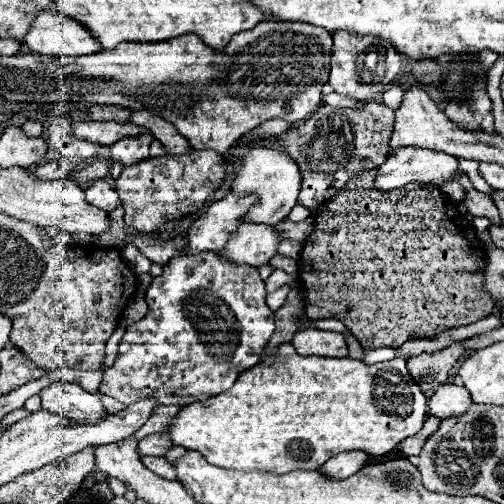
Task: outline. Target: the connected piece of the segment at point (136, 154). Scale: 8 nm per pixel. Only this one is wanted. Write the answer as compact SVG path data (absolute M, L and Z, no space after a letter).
M146 134L146 136L138 136L138 138L128 138L128 140L120 140L118 144L112 144L110 146L110 158L114 162L120 162L124 166L130 166L130 164L136 164L144 158L148 158L148 146L152 142L152 134Z

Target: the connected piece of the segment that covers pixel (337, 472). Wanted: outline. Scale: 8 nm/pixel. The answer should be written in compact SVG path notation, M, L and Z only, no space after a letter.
M342 452L342 454L336 454L330 460L326 460L320 466L320 472L328 478L344 480L344 478L356 474L364 466L366 460L368 460L368 456L362 456L362 452Z

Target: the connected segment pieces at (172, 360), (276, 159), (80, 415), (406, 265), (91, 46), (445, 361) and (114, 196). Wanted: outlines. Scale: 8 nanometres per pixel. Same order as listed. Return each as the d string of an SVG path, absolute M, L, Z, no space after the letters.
M216 252L174 256L164 264L164 272L152 280L146 302L148 314L136 324L140 332L124 332L116 360L104 372L98 388L100 394L116 398L126 406L148 396L156 398L158 404L188 406L226 392L244 370L260 362L262 350L274 332L274 312L266 306L264 282L256 268L230 264L228 260L218 258Z
M262 146L250 148L248 154L242 158L242 166L230 186L238 196L246 196L246 194L258 196L258 204L254 204L254 208L250 208L242 216L242 222L270 224L270 226L282 222L296 206L300 182L302 176L298 172L298 166L294 164L294 160L290 160L290 156L286 156L286 152L282 152L282 148L262 148Z
M56 382L40 392L42 410L54 412L74 424L98 424L108 412L104 410L100 396L78 388L74 382Z
M378 168L358 170L352 176L352 180L348 180L346 186L338 194L334 194L326 204L322 204L322 208L314 214L312 234L306 238L300 260L298 260L298 282L300 282L300 288L304 286L302 292L304 292L304 302L306 302L304 304L304 314L312 320L318 320L318 318L340 320L358 338L358 342L366 348L398 348L400 344L404 344L410 338L432 340L432 338L440 336L444 330L466 326L466 324L478 322L480 318L486 318L490 314L498 314L500 308L492 302L492 296L486 292L486 286L484 286L484 270L486 270L486 264L488 264L486 248L478 240L476 230L474 230L468 214L462 214L458 210L456 202L446 198L440 192L440 189L433 185L413 182L402 188L382 192L374 184L376 174L378 174Z
M48 10L34 16L24 42L32 52L54 56L84 56L102 50L102 46L98 46L82 24Z
M452 342L436 352L422 352L406 360L406 368L412 380L424 394L432 394L438 386L446 384L454 374L454 368L472 354L474 350L464 348L460 342Z
M94 180L94 186L86 190L86 200L104 212L112 212L118 206L122 206L114 184L108 180Z

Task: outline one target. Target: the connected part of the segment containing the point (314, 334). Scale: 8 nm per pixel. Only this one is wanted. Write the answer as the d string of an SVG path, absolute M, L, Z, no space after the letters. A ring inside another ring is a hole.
M298 330L292 338L292 346L302 356L348 356L348 346L342 334L338 332L324 332L324 330Z

